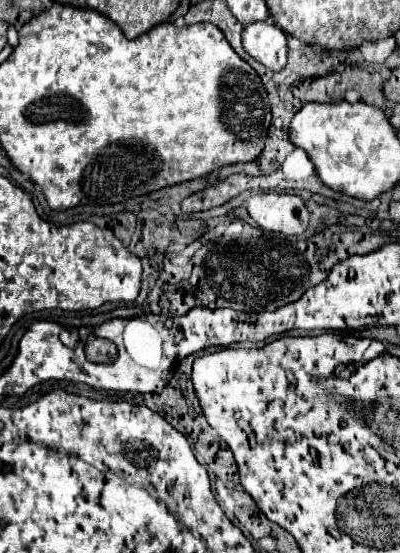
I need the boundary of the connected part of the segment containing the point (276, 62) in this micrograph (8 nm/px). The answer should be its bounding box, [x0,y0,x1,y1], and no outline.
[243,21,287,71]

